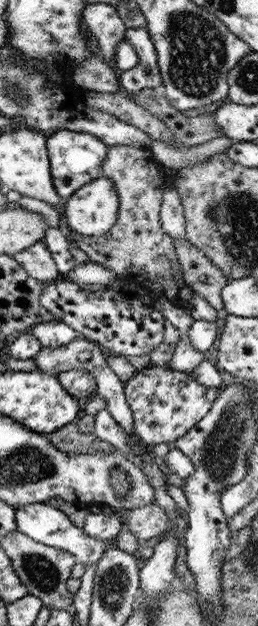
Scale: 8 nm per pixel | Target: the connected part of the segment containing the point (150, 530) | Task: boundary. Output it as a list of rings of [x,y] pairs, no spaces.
[[[156,502],[127,511],[129,529],[139,541],[157,537],[169,530],[169,514]]]

